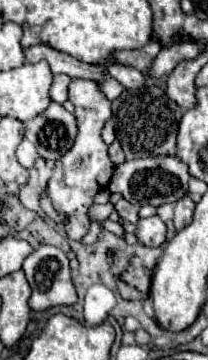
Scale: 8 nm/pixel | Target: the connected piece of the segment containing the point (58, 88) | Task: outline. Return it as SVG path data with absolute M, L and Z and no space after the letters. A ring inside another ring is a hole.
M55 75L53 77L53 85L49 89L49 97L51 101L55 103L65 103L67 101L67 85L69 85L71 77L65 77L65 75Z

